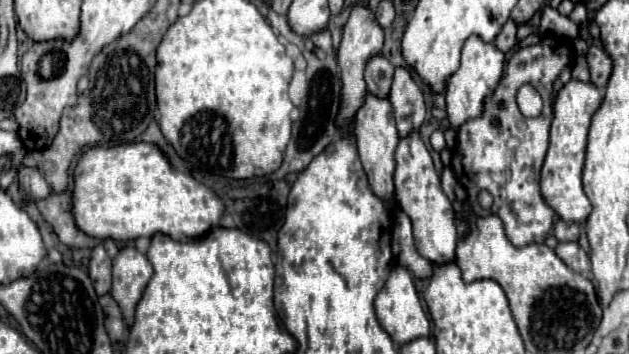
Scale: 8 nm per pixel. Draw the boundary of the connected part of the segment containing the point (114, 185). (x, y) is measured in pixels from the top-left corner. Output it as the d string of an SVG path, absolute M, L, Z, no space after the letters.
M131 142L113 148L95 146L89 148L75 168L75 194L73 194L73 214L75 224L85 234L105 240L135 240L139 236L153 236L157 232L171 236L179 242L189 242L199 238L219 226L221 216L225 214L223 200L205 184L197 182L193 176L173 170L159 146L147 142Z

